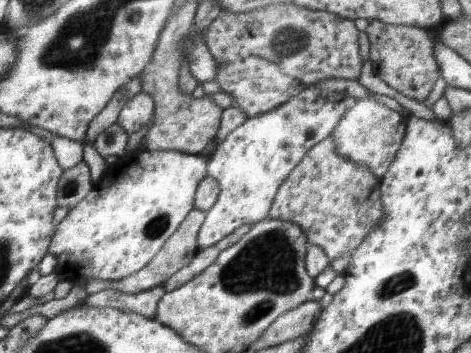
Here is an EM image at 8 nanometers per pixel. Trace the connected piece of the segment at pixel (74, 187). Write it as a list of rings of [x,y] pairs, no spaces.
[[[84,161],[66,170],[65,176],[61,177],[61,184],[58,185],[58,204],[62,207],[72,209],[93,192],[94,183],[91,179],[89,165]]]

